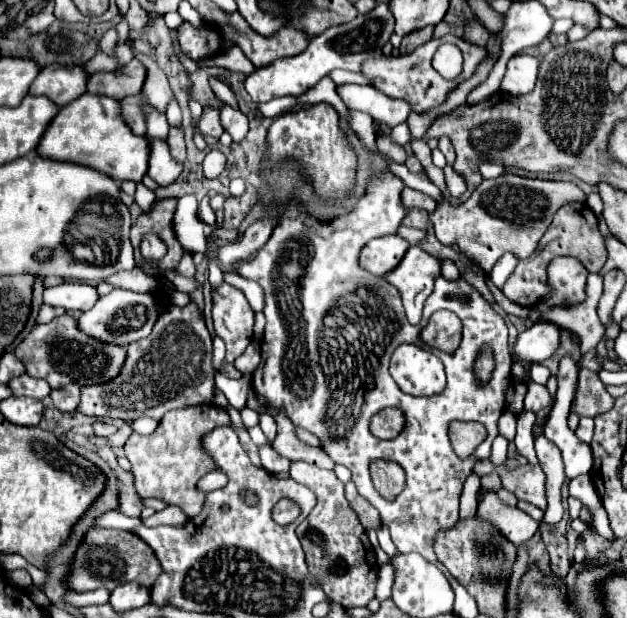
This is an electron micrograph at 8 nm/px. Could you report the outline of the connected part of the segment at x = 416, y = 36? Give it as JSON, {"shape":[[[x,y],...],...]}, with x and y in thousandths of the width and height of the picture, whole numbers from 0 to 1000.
{"shape":[[[683,42],[683,45],[670,45],[670,49],[654,52],[651,58],[644,58],[641,74],[638,74],[638,84],[641,84],[641,87],[651,87],[651,84],[657,84],[660,78],[667,78],[670,71],[689,65],[689,49],[692,49],[692,45]]]}

